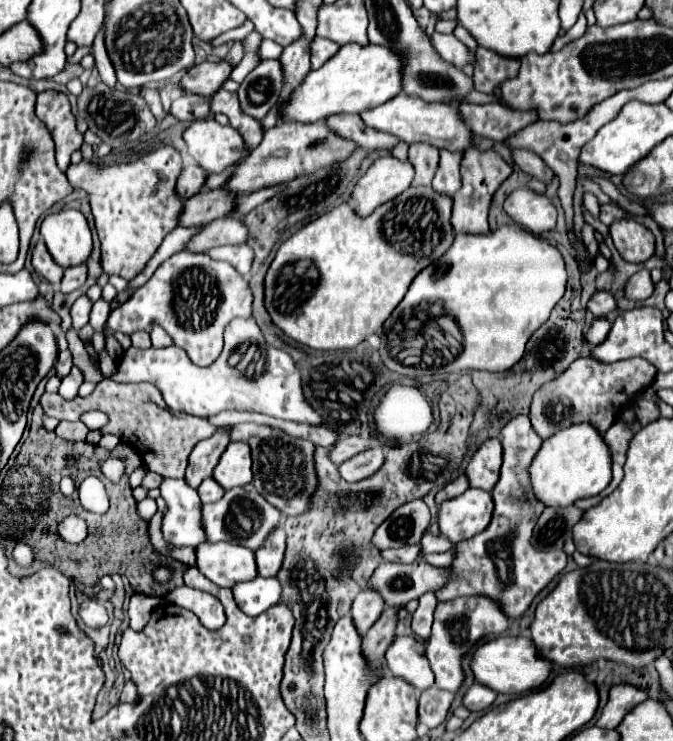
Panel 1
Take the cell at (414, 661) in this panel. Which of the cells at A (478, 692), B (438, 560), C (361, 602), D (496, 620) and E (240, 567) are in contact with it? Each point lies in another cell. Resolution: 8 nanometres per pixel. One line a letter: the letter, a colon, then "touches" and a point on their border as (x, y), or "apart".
A: apart
B: apart
C: apart
D: touches (428, 663)
E: apart

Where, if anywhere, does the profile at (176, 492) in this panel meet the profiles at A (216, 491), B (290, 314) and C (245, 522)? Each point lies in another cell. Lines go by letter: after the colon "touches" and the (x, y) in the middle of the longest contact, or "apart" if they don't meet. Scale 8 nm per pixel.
A: touches (198, 497)
B: apart
C: touches (202, 523)

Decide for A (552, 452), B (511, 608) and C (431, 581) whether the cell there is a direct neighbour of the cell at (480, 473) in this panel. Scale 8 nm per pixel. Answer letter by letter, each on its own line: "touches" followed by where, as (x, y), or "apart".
A: apart
B: touches (500, 462)
C: apart

